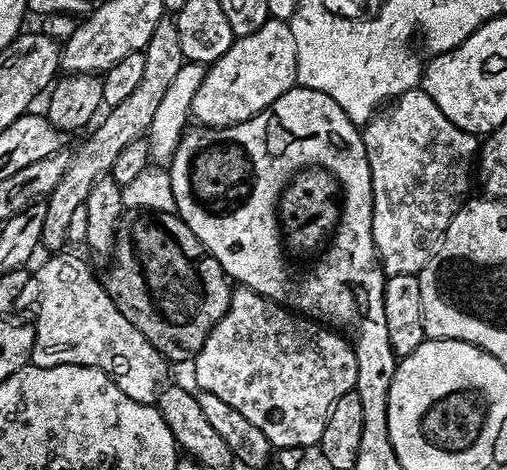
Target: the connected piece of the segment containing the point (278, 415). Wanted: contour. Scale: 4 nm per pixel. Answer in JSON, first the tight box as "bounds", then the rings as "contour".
{"bounds":[192,285,357,450],"contour":[[[242,285],[230,293],[227,312],[211,328],[203,348],[192,359],[192,366],[197,390],[212,392],[219,400],[231,404],[231,408],[251,420],[251,424],[267,436],[270,447],[277,450],[316,447],[323,436],[323,428],[327,428],[331,408],[339,396],[354,393],[357,384],[357,361],[348,338]]]}

